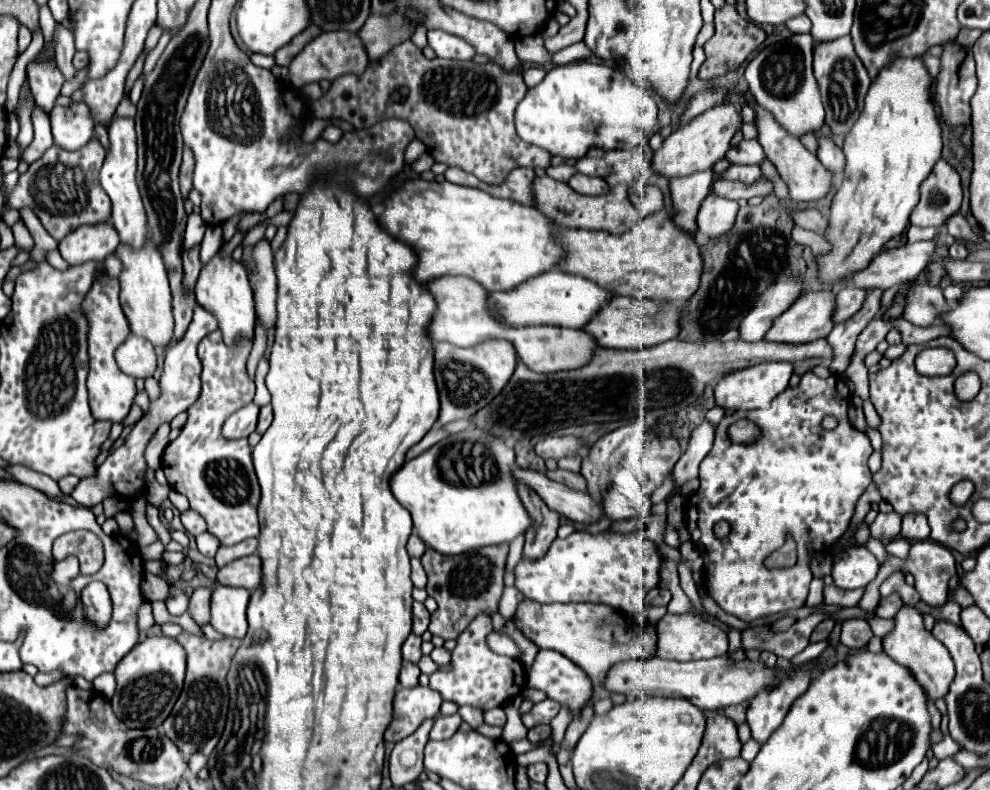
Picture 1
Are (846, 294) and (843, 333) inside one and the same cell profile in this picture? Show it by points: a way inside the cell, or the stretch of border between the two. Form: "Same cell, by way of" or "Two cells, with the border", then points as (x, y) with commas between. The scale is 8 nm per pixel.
Two cells, with the border (835, 323), (845, 322), (848, 318), (854, 316), (856, 312), (861, 311), (868, 295), (867, 289)

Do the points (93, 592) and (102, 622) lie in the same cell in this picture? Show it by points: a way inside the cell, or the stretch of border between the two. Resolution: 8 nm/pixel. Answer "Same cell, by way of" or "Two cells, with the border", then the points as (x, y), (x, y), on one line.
Same cell, by way of (102, 615)

